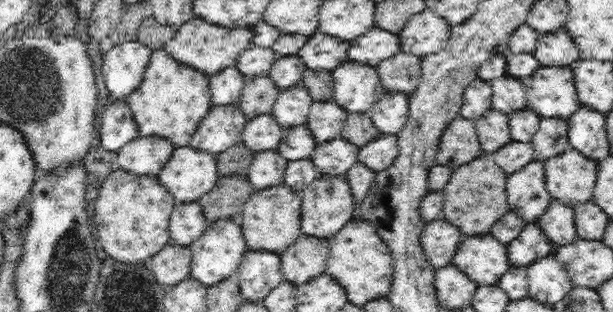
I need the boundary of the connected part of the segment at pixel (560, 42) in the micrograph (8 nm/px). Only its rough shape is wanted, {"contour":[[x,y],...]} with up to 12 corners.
{"contour":[[565,30],[540,34],[541,67],[569,67],[580,58]]}

